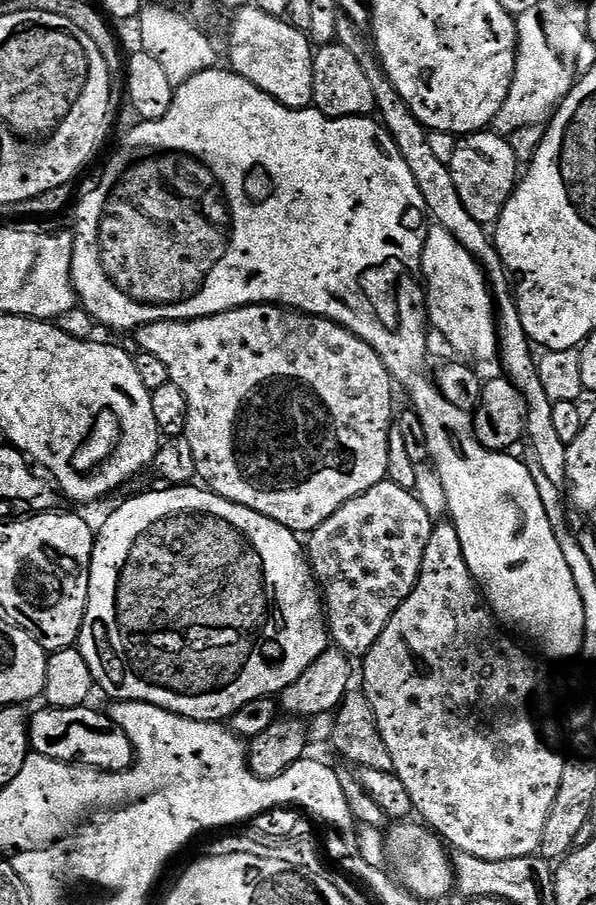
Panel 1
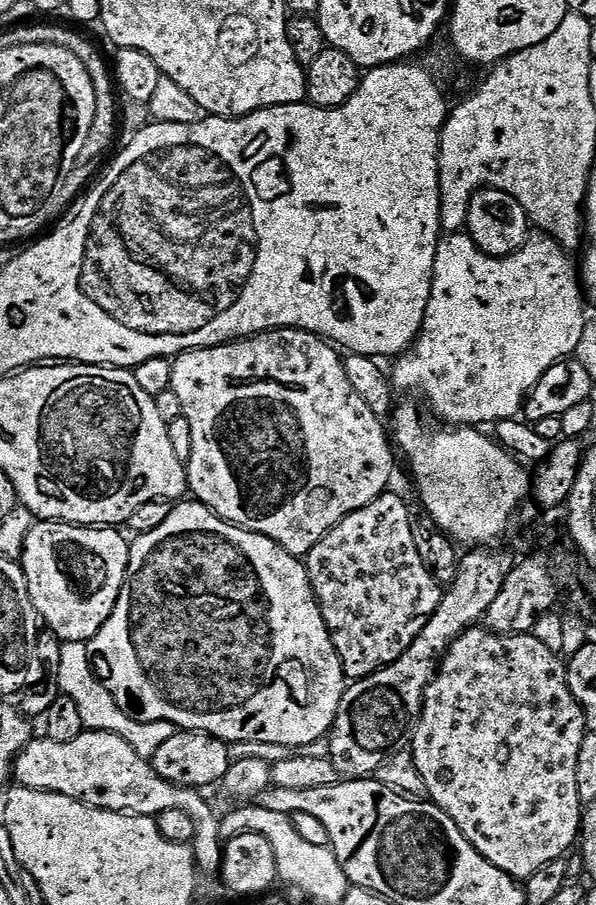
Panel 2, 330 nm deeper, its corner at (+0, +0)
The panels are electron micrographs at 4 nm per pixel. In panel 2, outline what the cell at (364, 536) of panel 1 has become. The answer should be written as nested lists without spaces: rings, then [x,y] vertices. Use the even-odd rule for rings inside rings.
[[[389,490],[384,495],[374,498],[374,502],[370,502],[370,506],[362,506],[362,510],[354,510],[354,514],[342,518],[342,522],[338,522],[338,526],[331,528],[308,551],[306,557],[306,567],[308,577],[312,583],[312,592],[316,595],[316,600],[320,604],[320,613],[326,622],[330,638],[334,642],[334,650],[344,667],[345,677],[349,681],[360,680],[363,676],[368,676],[371,672],[377,672],[379,668],[384,668],[390,662],[402,658],[402,654],[408,649],[410,642],[414,642],[414,638],[418,638],[418,634],[422,634],[422,626],[426,626],[430,622],[434,610],[438,610],[440,605],[442,585],[433,578],[432,571],[426,566],[426,562],[422,562],[422,554],[418,554],[418,546],[414,546],[414,534],[410,531],[409,501],[406,502],[402,497],[395,496],[394,492]]]

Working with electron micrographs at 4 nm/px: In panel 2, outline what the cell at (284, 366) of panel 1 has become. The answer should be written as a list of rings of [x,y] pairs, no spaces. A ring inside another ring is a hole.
[[[276,328],[273,332],[260,332],[243,340],[234,340],[230,344],[220,344],[216,348],[196,348],[192,352],[181,352],[172,360],[171,391],[178,394],[178,402],[182,402],[184,416],[190,422],[190,434],[194,437],[194,450],[190,450],[190,458],[186,462],[188,470],[188,492],[199,503],[206,505],[216,516],[226,522],[236,524],[251,532],[270,538],[278,546],[282,546],[291,556],[307,557],[308,551],[342,518],[354,514],[354,510],[362,510],[362,506],[370,506],[374,498],[389,491],[392,471],[396,468],[396,456],[393,441],[385,421],[379,420],[362,402],[358,390],[350,384],[346,376],[345,357],[329,341],[312,332],[304,332],[301,328]]]

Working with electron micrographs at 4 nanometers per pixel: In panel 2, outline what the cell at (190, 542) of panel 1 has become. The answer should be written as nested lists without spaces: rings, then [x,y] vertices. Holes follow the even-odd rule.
[[[180,502],[171,509],[169,517],[166,518],[160,526],[157,526],[149,532],[139,533],[131,541],[128,549],[128,580],[124,583],[124,589],[122,594],[118,598],[118,602],[114,606],[114,610],[110,614],[110,618],[102,626],[102,630],[98,630],[98,634],[93,640],[89,640],[87,643],[88,652],[91,656],[92,668],[96,672],[97,678],[104,684],[106,690],[114,696],[114,701],[117,702],[117,706],[122,709],[130,718],[136,719],[138,723],[152,723],[162,722],[165,720],[168,723],[175,724],[177,729],[187,730],[189,732],[205,732],[210,734],[214,738],[224,741],[227,745],[234,743],[250,743],[250,742],[268,742],[278,743],[280,746],[288,746],[297,750],[300,747],[305,747],[310,743],[316,743],[319,740],[325,739],[331,733],[332,724],[336,720],[338,714],[338,706],[342,702],[344,697],[344,690],[346,687],[346,677],[344,674],[344,667],[342,662],[338,658],[338,654],[334,650],[334,642],[330,638],[328,633],[328,627],[326,622],[322,618],[320,613],[320,604],[316,600],[316,595],[312,592],[312,583],[308,577],[307,567],[297,557],[291,556],[282,546],[278,546],[270,538],[266,538],[262,534],[257,532],[251,532],[245,528],[240,528],[236,524],[226,522],[221,516],[214,515],[213,512],[206,507],[206,505],[199,502],[191,502],[192,504],[184,504]]]

